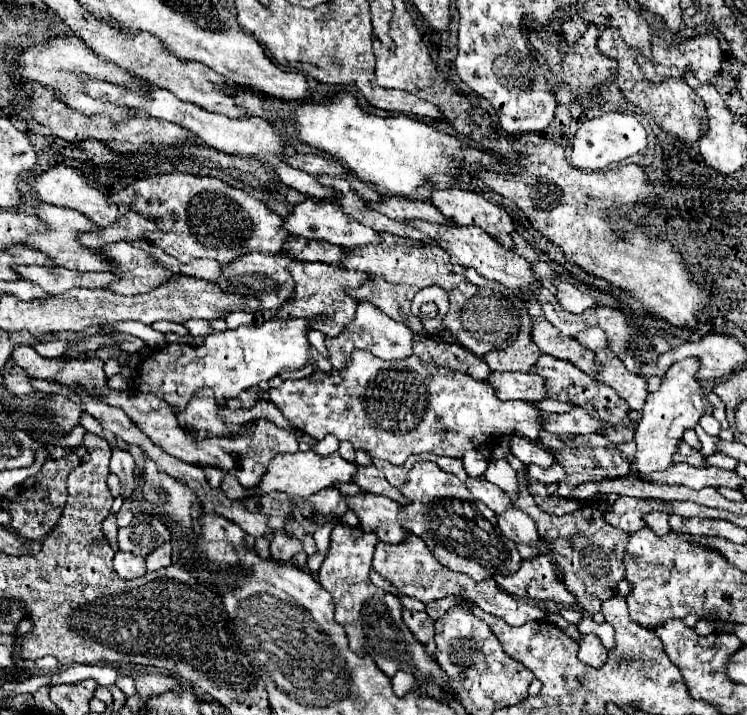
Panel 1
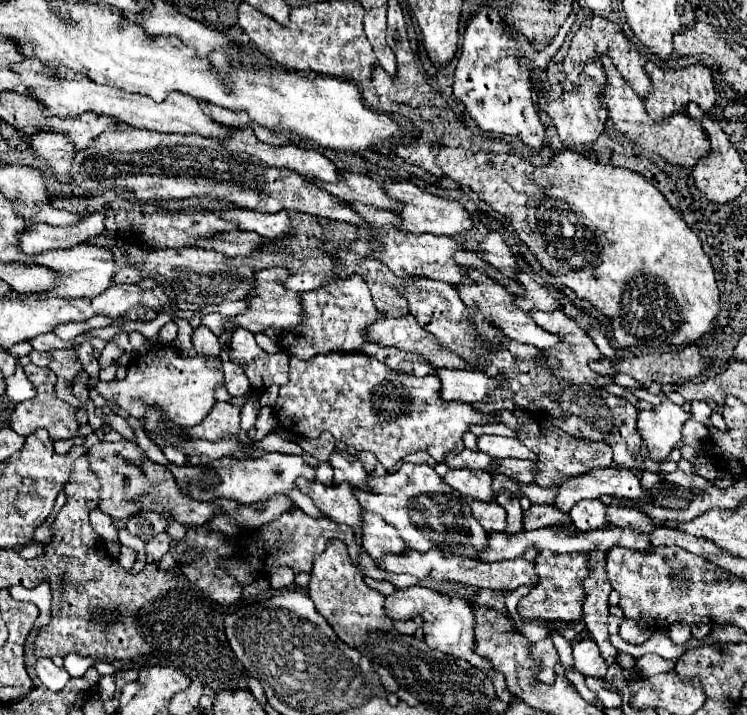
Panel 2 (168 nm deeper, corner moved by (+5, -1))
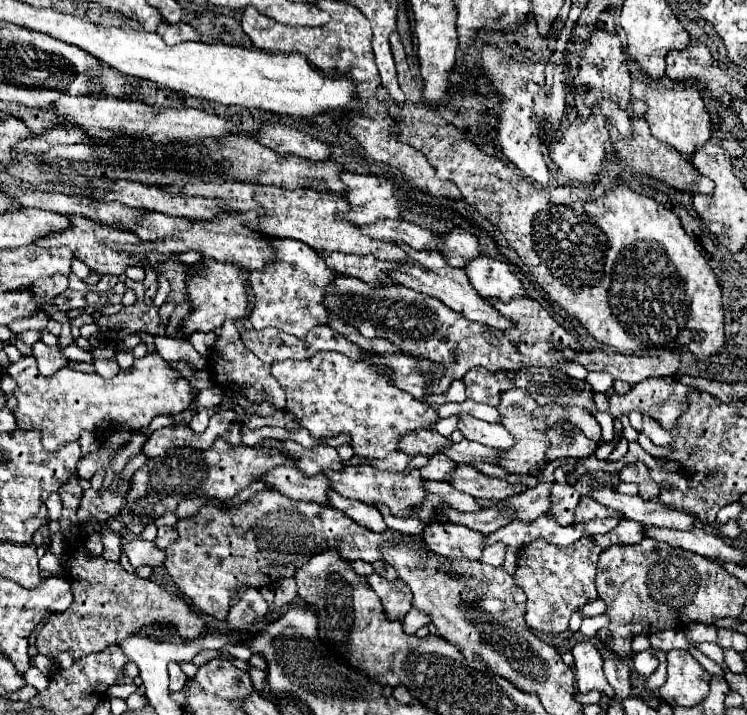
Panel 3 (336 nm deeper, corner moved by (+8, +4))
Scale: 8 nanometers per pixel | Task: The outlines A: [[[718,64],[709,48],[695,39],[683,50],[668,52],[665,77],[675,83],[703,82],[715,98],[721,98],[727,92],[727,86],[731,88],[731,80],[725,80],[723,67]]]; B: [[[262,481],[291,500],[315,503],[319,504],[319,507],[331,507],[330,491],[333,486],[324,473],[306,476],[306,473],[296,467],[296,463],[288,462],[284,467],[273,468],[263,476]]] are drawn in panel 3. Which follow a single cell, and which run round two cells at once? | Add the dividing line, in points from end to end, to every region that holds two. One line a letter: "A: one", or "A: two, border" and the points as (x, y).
A: one
B: one

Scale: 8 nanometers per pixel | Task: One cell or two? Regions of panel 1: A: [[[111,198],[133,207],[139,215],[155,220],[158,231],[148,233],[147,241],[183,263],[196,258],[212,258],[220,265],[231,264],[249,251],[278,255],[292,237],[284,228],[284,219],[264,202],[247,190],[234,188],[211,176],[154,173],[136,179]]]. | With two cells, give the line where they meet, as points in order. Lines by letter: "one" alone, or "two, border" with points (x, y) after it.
A: one

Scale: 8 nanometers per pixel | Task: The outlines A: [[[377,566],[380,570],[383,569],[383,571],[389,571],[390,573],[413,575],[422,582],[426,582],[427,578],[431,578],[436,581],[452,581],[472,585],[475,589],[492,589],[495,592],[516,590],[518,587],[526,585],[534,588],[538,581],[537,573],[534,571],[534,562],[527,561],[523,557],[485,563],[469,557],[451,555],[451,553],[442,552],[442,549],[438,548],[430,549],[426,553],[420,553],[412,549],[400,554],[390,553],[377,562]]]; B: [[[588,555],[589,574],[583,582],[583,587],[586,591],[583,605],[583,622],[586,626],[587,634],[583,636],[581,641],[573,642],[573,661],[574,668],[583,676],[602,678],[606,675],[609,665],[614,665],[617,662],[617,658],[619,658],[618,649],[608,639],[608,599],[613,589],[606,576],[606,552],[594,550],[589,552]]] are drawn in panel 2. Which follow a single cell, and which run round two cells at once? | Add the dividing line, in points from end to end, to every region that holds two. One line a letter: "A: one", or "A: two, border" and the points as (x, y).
A: one
B: two, border (587, 633), (595, 642), (599, 653), (608, 665)

